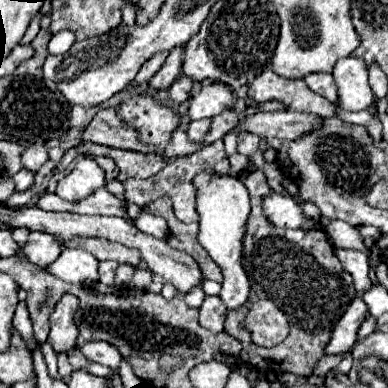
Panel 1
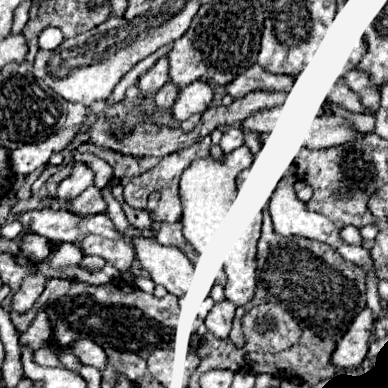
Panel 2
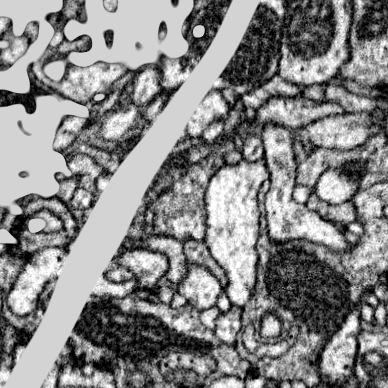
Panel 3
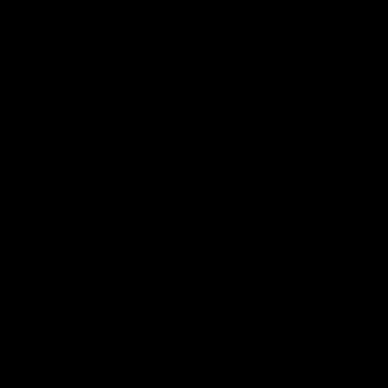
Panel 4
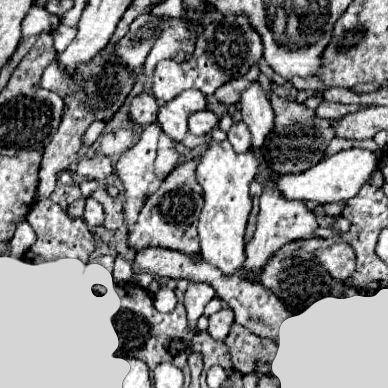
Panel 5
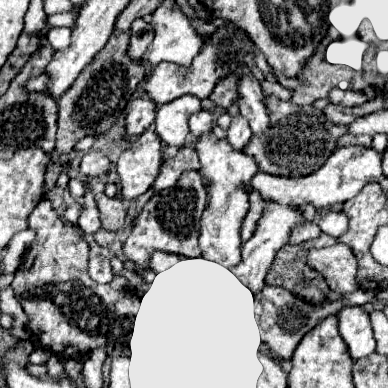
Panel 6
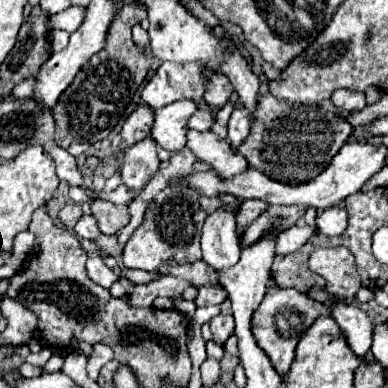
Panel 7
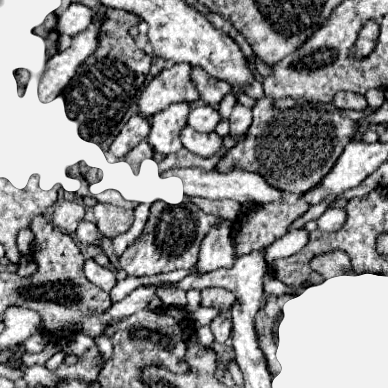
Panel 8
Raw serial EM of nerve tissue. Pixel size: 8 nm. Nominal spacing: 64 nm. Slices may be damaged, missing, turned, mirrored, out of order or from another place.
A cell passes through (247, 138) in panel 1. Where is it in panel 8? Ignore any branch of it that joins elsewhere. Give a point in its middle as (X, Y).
(241, 118)

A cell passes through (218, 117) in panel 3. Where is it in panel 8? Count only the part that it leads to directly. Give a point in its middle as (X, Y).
(165, 137)

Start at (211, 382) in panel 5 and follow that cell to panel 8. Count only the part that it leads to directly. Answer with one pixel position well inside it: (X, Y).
(204, 361)

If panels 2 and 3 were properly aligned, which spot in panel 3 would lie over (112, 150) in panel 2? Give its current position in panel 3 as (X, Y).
(107, 146)

